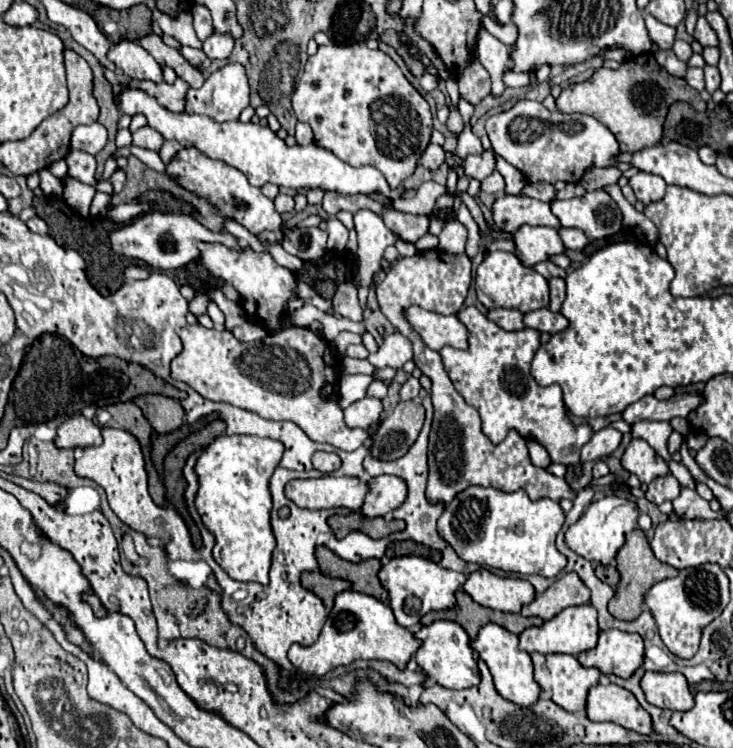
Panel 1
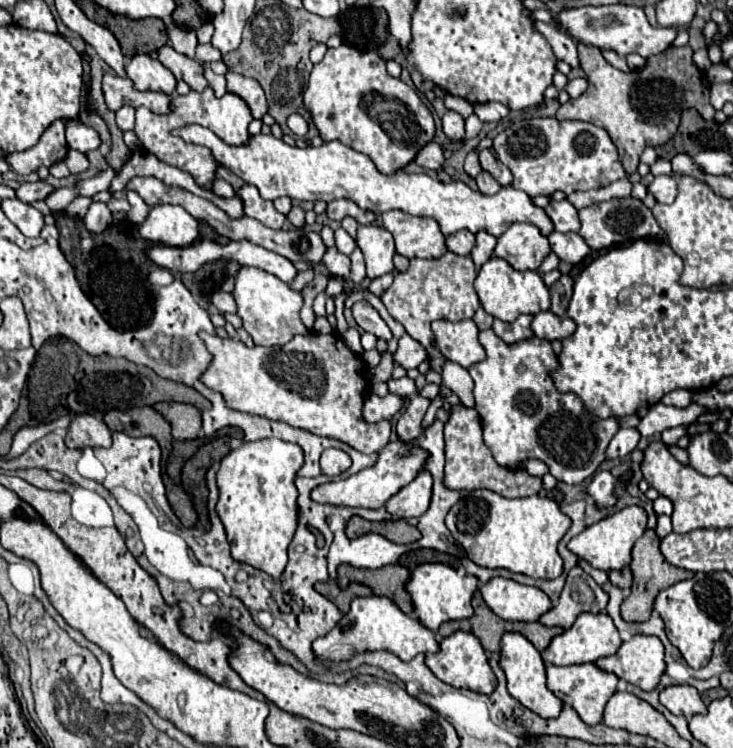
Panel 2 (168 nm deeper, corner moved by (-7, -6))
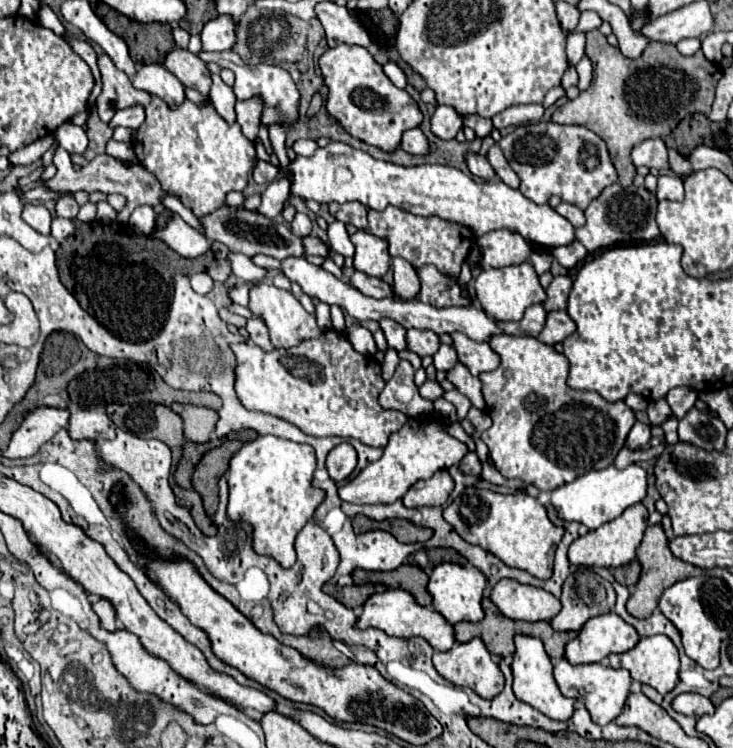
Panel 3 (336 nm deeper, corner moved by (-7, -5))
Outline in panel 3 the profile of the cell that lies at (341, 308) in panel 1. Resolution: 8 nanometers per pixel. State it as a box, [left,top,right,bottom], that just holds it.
[379,318,407,350]

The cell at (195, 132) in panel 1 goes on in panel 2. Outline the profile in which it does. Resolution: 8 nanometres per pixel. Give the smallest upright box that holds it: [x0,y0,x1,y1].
[173,125,553,237]

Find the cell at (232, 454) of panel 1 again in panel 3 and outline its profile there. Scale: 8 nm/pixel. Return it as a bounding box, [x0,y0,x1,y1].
[225,436,325,568]

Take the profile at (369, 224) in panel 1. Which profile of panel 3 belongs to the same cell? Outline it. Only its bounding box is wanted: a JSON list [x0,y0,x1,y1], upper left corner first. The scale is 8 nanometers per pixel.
[351,230,391,276]

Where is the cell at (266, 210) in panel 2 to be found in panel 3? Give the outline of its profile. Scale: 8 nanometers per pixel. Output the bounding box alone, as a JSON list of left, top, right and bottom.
[259,178,289,218]

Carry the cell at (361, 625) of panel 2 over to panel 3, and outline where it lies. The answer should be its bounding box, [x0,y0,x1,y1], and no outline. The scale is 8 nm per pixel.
[355,590,455,650]

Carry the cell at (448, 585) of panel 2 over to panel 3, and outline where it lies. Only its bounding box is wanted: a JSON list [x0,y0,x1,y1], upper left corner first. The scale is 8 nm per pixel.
[427,564,485,624]

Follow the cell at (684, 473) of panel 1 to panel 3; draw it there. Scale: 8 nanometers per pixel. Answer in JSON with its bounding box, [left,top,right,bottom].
[667,388,697,420]

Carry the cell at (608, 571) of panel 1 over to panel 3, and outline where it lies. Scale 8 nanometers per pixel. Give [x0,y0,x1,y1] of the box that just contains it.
[613,560,641,586]

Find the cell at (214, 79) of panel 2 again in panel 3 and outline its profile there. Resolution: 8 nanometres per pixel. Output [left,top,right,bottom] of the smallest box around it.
[209,76,235,122]

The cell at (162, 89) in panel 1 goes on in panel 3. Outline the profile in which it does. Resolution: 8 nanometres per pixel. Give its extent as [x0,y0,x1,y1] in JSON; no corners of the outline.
[97,54,151,122]

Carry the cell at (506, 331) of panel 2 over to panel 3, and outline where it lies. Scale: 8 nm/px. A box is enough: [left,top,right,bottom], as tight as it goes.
[497,304,545,336]

